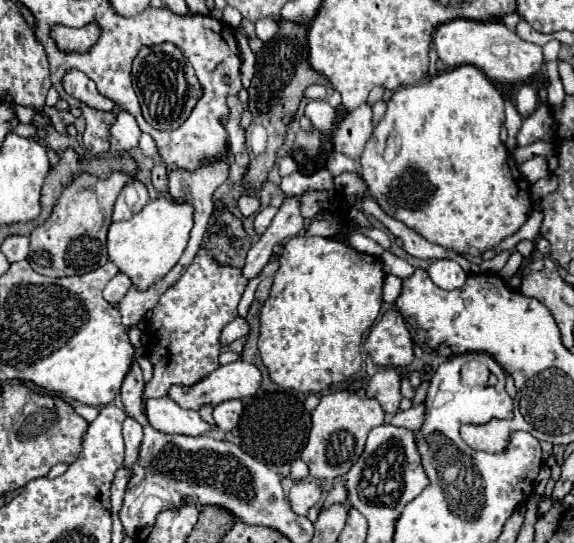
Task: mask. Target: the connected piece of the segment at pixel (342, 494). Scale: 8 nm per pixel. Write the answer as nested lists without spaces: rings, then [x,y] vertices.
[[[336,482],[334,488],[328,492],[328,496],[326,496],[326,500],[324,500],[320,510],[326,510],[332,504],[346,504],[346,500],[348,500],[348,490],[346,490],[344,482]]]

